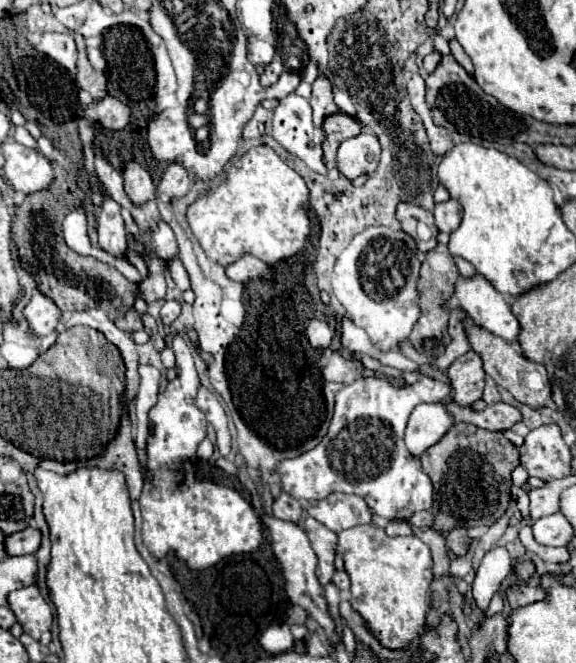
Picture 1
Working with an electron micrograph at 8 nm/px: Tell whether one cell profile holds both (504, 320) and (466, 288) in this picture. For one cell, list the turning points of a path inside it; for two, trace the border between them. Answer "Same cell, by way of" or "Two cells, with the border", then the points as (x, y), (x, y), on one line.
Same cell, by way of (489, 305)

